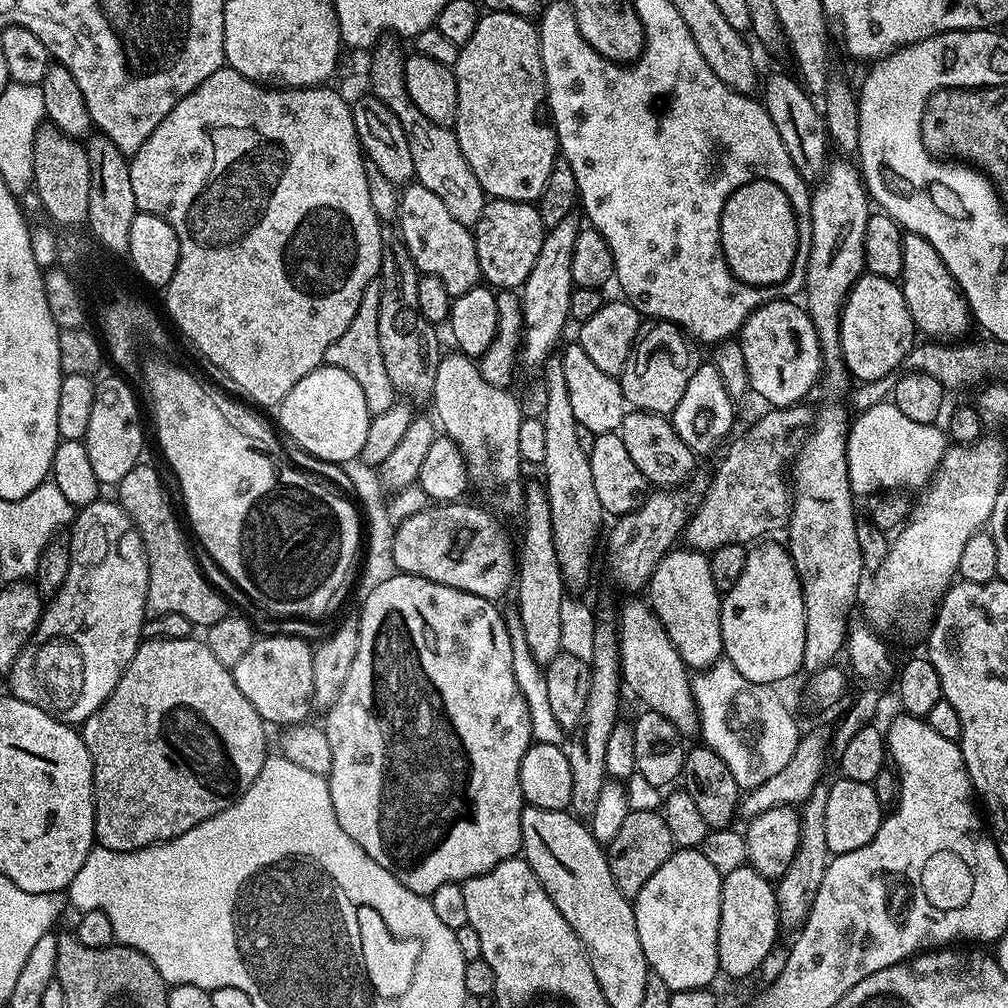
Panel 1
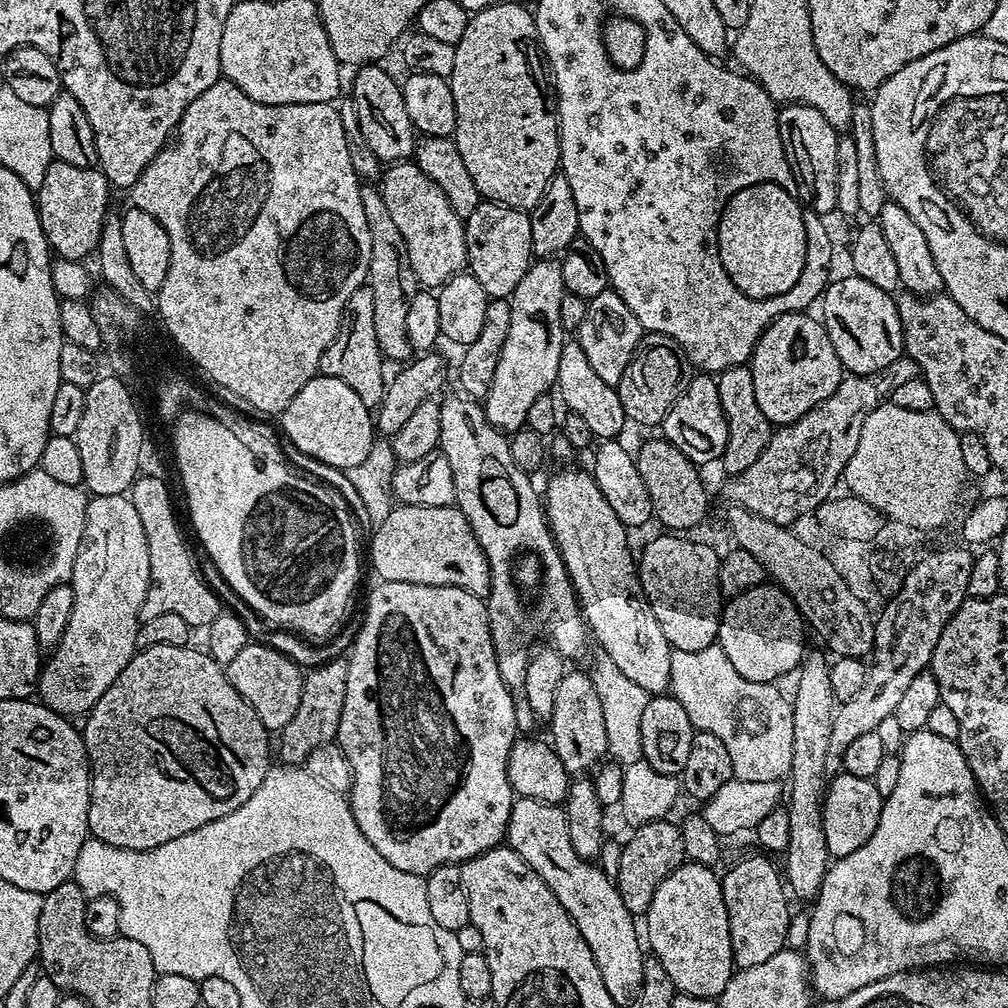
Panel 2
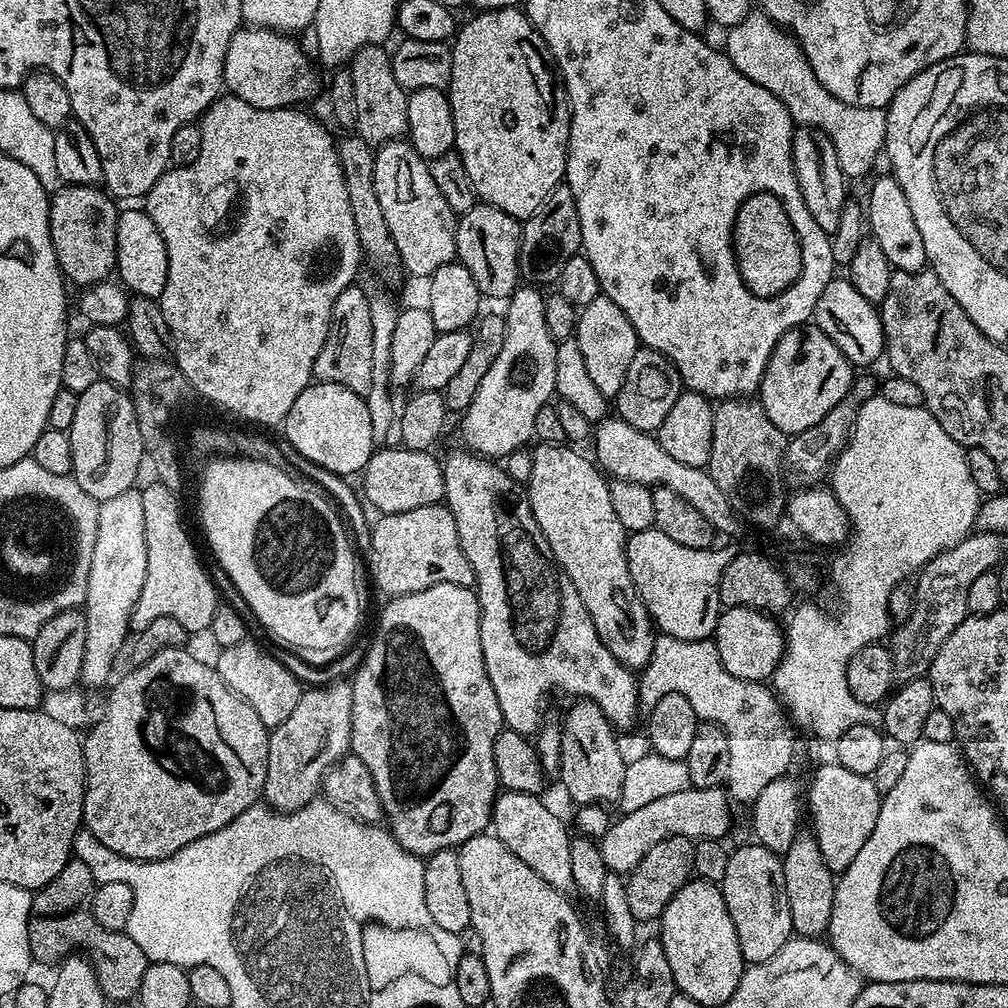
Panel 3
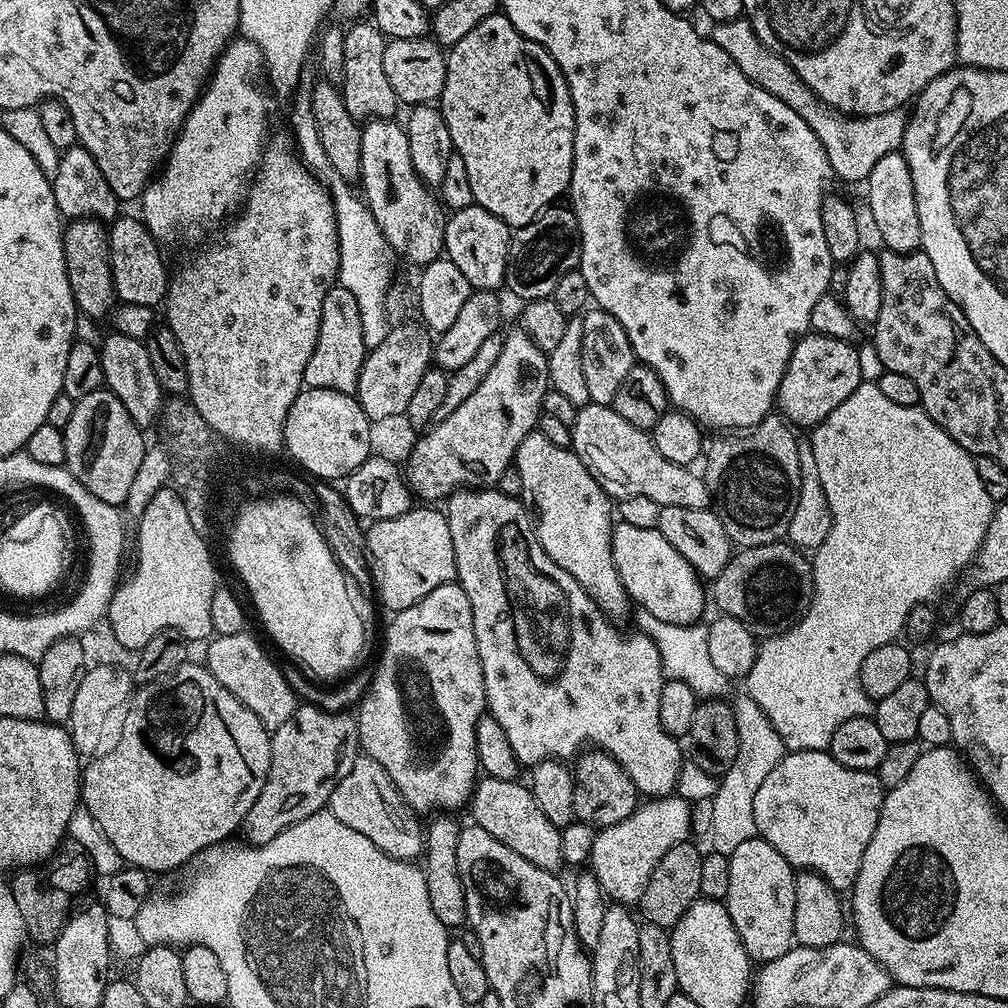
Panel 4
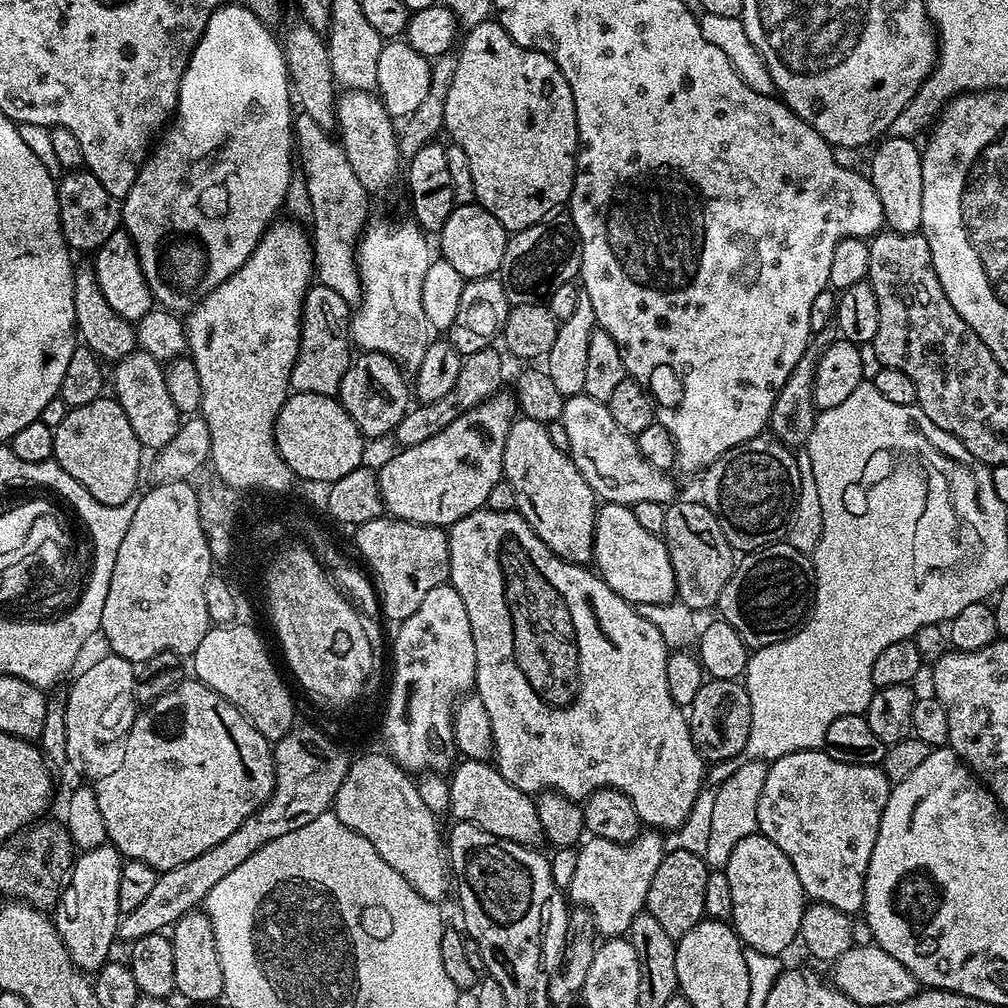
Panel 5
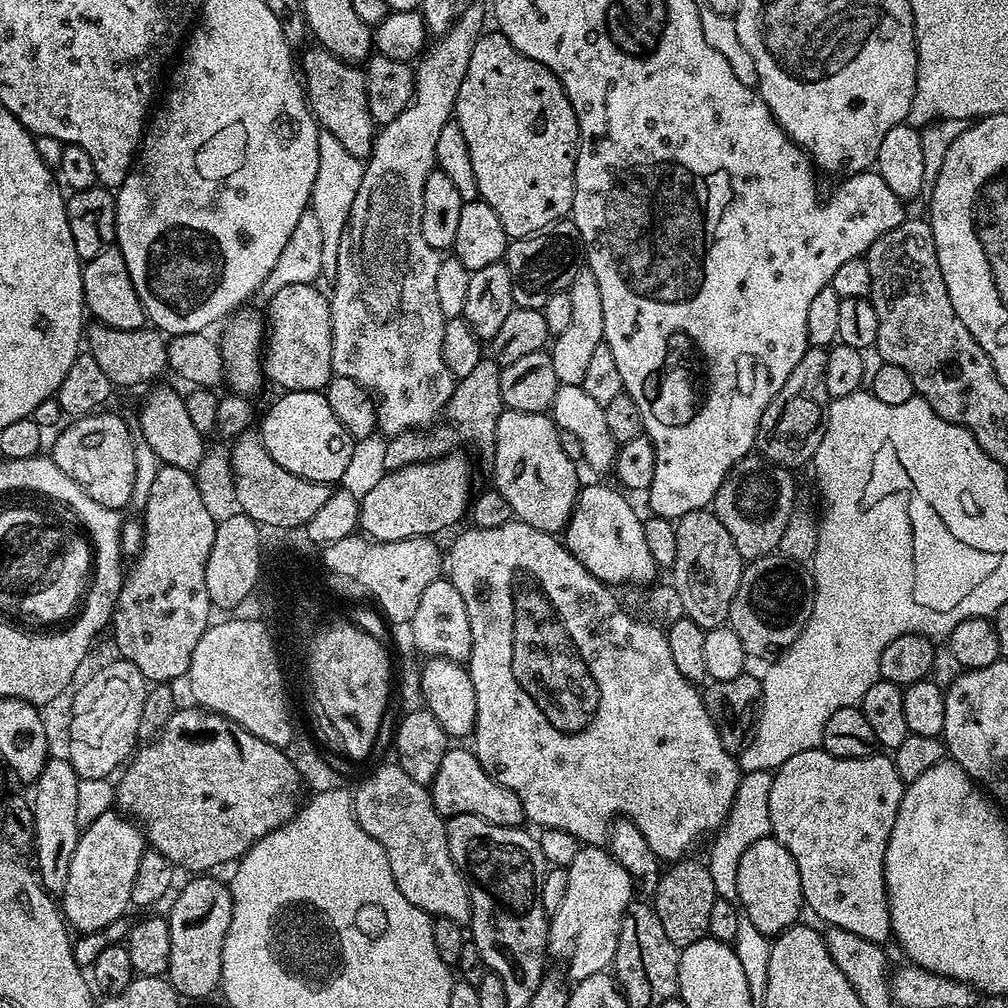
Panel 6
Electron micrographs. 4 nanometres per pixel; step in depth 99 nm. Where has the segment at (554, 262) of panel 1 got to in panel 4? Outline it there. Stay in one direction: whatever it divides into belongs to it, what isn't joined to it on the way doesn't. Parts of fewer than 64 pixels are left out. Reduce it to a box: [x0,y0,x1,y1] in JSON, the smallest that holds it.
[402,330,550,502]

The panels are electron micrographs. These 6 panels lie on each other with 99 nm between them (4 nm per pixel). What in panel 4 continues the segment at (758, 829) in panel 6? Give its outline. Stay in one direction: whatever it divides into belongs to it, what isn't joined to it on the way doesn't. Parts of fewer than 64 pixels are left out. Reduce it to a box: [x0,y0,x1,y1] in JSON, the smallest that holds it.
[710,694,786,857]

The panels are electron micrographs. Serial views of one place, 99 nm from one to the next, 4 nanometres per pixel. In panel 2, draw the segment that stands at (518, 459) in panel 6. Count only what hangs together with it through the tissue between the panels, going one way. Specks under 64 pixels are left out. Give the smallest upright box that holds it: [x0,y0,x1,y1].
[542,470,674,694]

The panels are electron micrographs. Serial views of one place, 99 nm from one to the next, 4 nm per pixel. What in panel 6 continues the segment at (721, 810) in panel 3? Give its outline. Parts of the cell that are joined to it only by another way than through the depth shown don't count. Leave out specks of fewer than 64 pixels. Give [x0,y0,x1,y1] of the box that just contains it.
[546,846,634,982]

